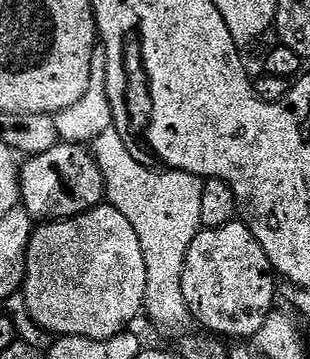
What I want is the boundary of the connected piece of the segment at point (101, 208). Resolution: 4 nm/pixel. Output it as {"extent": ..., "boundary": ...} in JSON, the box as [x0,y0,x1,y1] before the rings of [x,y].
{"extent":[22,204,146,341],"boundary":[[[101,204],[95,206],[93,210],[87,210],[86,213],[79,214],[76,218],[48,220],[37,225],[33,229],[32,239],[28,245],[28,263],[24,274],[22,293],[29,316],[49,335],[86,337],[90,340],[104,341],[123,331],[128,326],[127,322],[134,321],[138,316],[141,317],[144,309],[144,297],[146,296],[146,260],[142,260],[142,244],[138,244],[138,235],[134,232],[130,220],[126,220],[126,216],[122,216],[122,212],[118,212],[113,206]]]}

